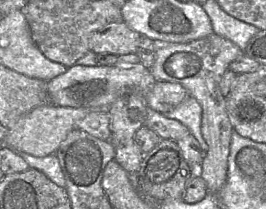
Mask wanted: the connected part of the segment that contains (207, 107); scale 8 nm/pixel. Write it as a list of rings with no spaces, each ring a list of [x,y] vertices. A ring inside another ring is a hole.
[[[215,33],[186,43],[153,40],[155,62],[150,72],[156,81],[167,81],[182,85],[189,97],[199,101],[202,107],[201,132],[208,145],[201,165],[201,177],[208,192],[217,193],[227,178],[227,159],[233,126],[226,111],[226,98],[220,89],[220,81],[229,64],[243,54],[232,41]]]

